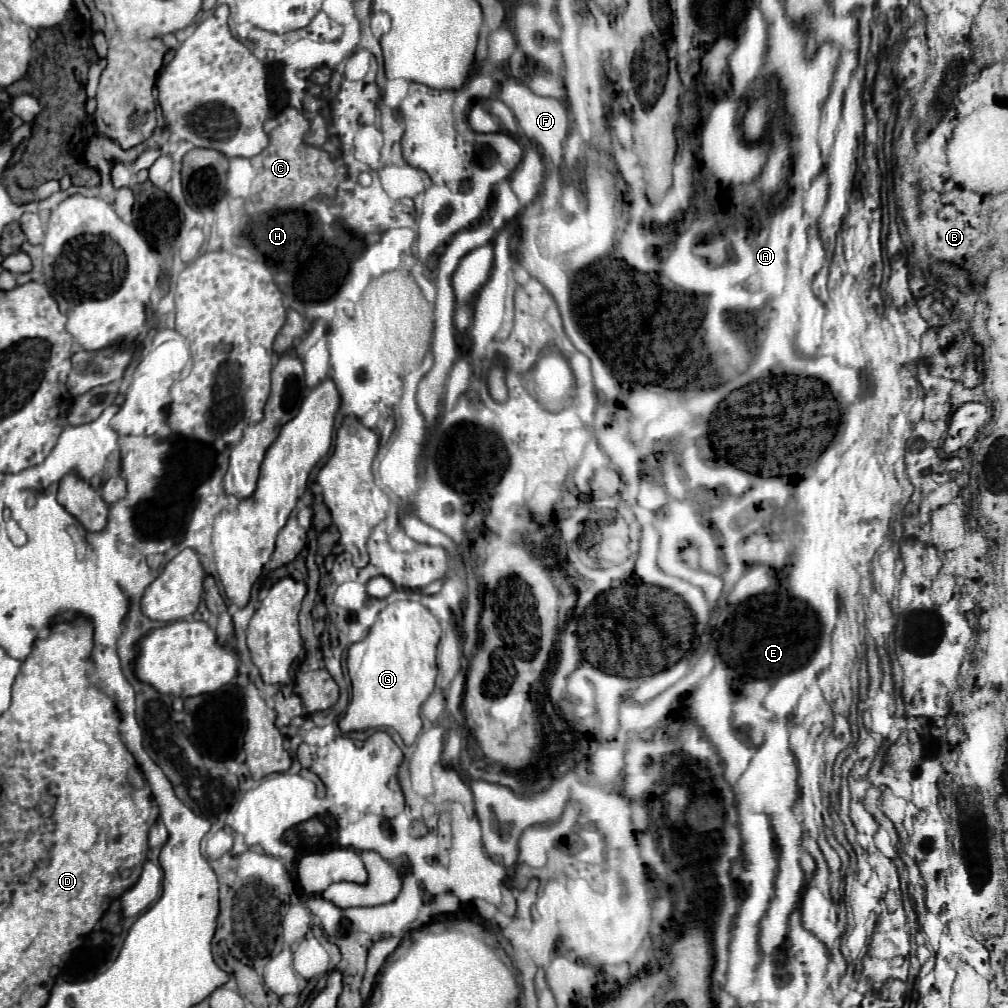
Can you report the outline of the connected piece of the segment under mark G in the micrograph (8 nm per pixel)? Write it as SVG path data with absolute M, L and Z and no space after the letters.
M398 600L388 604L380 614L374 626L370 626L368 636L362 642L356 642L348 648L348 674L352 680L352 698L350 704L344 712L344 718L340 718L338 726L342 732L350 730L366 730L366 728L394 728L406 746L410 746L420 728L420 706L422 702L432 694L434 690L434 680L436 680L436 644L440 640L440 624L436 616L422 606L420 602L414 600Z

